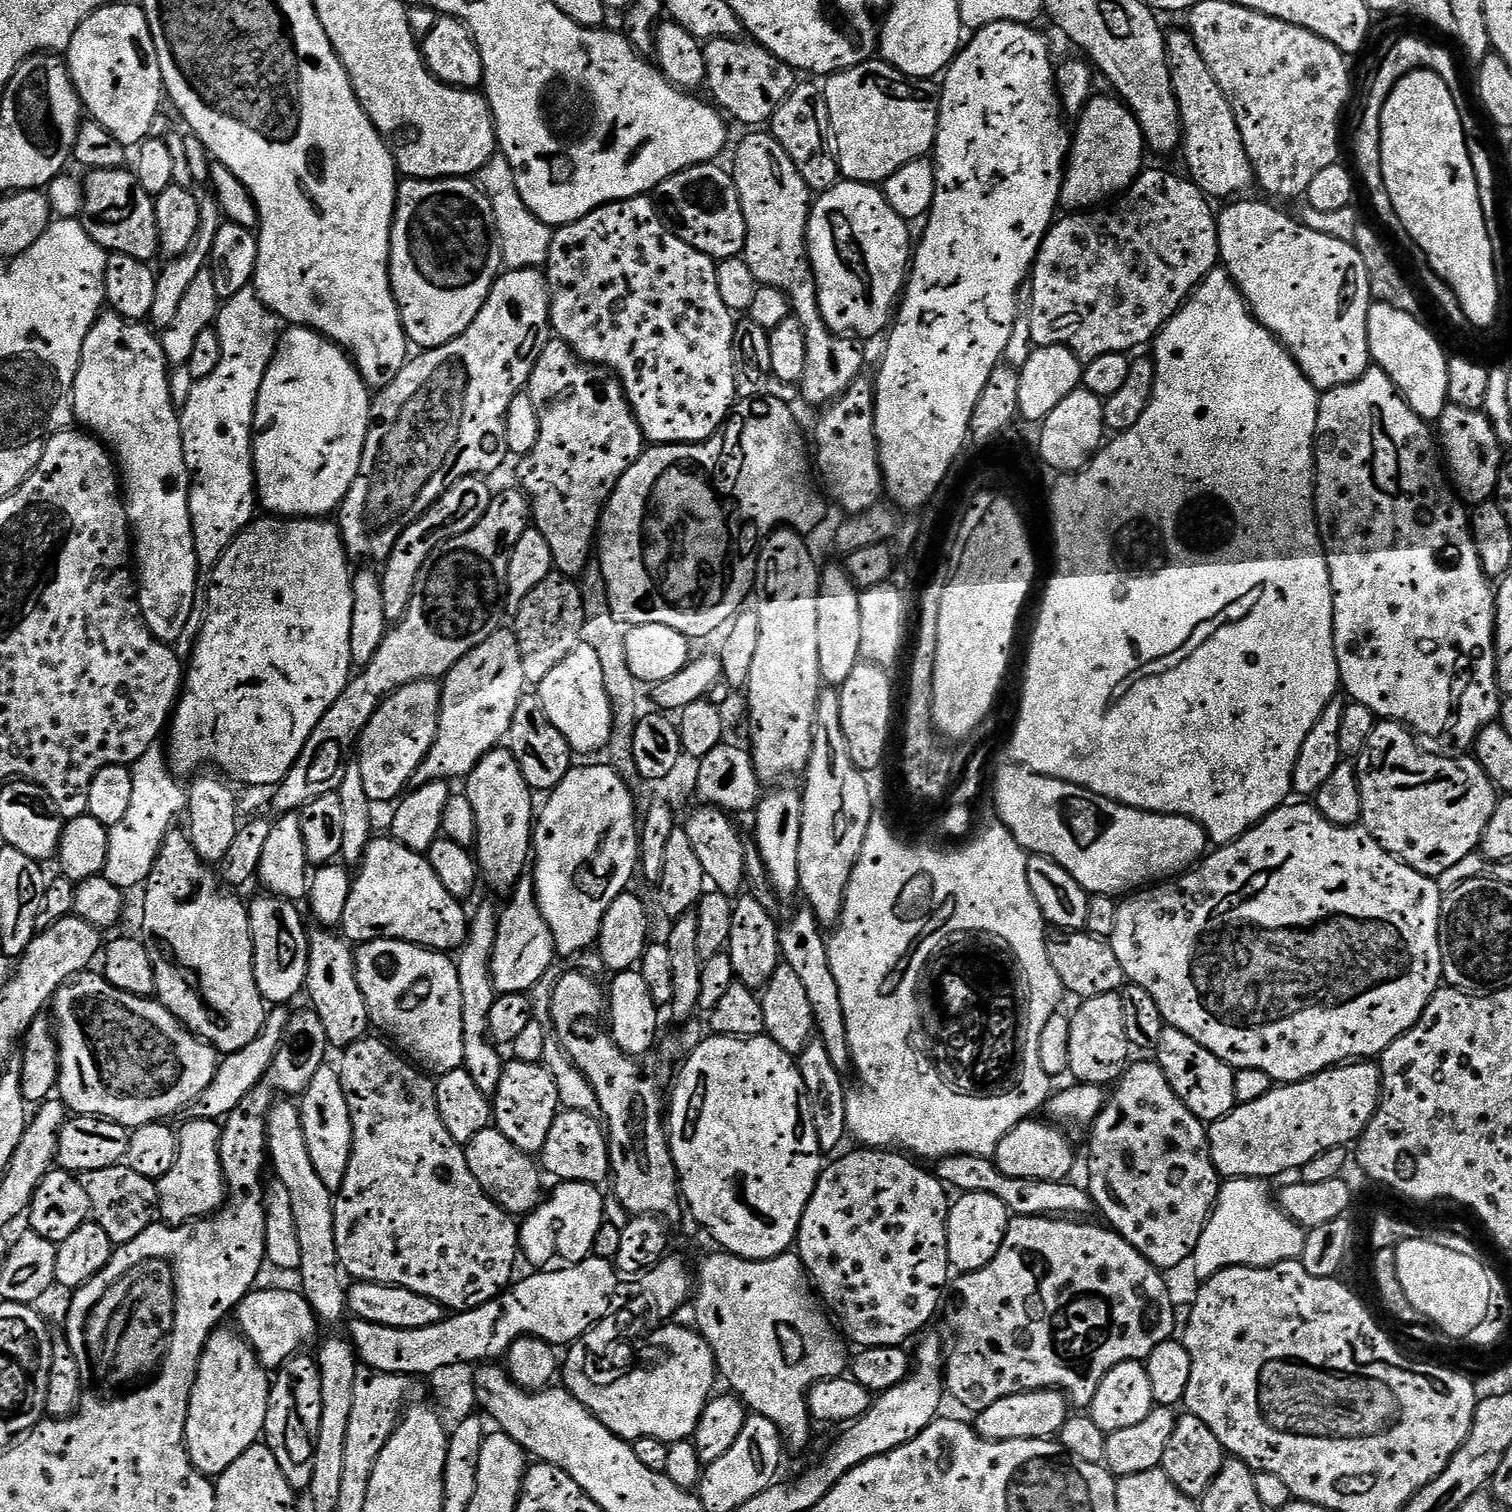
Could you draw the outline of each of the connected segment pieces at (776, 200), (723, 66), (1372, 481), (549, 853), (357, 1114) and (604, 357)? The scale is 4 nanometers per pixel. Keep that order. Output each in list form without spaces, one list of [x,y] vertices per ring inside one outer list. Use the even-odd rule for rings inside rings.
[[[752,130],[748,137],[736,148],[730,171],[732,180],[738,190],[738,198],[742,202],[742,218],[746,218],[746,242],[742,259],[746,266],[750,266],[754,278],[766,288],[777,288],[786,294],[790,303],[791,315],[802,322],[802,330],[806,330],[806,374],[802,374],[798,391],[804,395],[808,404],[827,406],[856,381],[865,371],[864,352],[859,348],[855,339],[844,334],[837,334],[830,330],[822,318],[822,310],[818,300],[818,286],[812,262],[808,257],[808,215],[812,213],[814,196],[806,186],[802,174],[798,174],[798,166],[782,150],[782,146],[768,130]]]
[[[719,36],[704,44],[706,62],[706,88],[712,91],[715,107],[733,116],[740,124],[764,126],[772,115],[790,98],[798,83],[798,73],[786,62],[774,58],[770,50],[751,38]]]
[[[1375,366],[1368,367],[1360,377],[1346,386],[1338,386],[1330,391],[1323,393],[1320,398],[1320,409],[1318,410],[1318,426],[1316,427],[1316,471],[1314,473],[1314,503],[1316,506],[1316,519],[1318,521],[1318,532],[1322,537],[1322,547],[1328,557],[1328,569],[1332,575],[1332,597],[1334,598],[1334,642],[1336,643],[1336,657],[1340,663],[1340,682],[1343,691],[1349,692],[1351,699],[1357,704],[1366,706],[1378,718],[1385,720],[1397,720],[1400,724],[1407,726],[1413,733],[1424,736],[1440,736],[1444,731],[1448,731],[1456,740],[1475,741],[1481,730],[1488,724],[1497,723],[1500,715],[1500,702],[1502,693],[1500,683],[1496,677],[1496,594],[1497,589],[1492,588],[1490,577],[1484,572],[1483,563],[1480,560],[1480,550],[1476,545],[1476,538],[1472,534],[1470,523],[1470,512],[1466,507],[1465,501],[1459,495],[1454,494],[1453,485],[1446,475],[1445,465],[1442,463],[1441,453],[1438,451],[1438,440],[1430,429],[1429,421],[1423,420],[1417,412],[1404,401],[1396,383],[1390,379],[1383,370]]]
[[[602,762],[602,764],[588,764],[585,768],[580,768],[580,766],[573,766],[572,769],[566,774],[566,778],[562,778],[562,782],[557,788],[553,788],[550,795],[547,797],[548,805],[544,809],[539,809],[538,819],[534,824],[534,868],[536,864],[536,876],[534,875],[534,887],[536,890],[536,901],[540,904],[540,909],[542,910],[542,918],[546,918],[546,926],[548,927],[548,932],[552,935],[552,941],[556,943],[556,951],[561,957],[563,956],[572,956],[575,952],[583,953],[585,950],[583,948],[588,948],[597,943],[600,939],[600,927],[602,926],[602,918],[606,914],[606,910],[610,910],[610,902],[614,902],[614,898],[618,898],[618,894],[622,894],[629,887],[628,884],[632,880],[632,875],[637,875],[638,869],[640,867],[640,829],[641,825],[638,823],[638,811],[635,800],[632,799],[632,792],[629,790],[626,782],[622,777],[615,772],[612,767],[609,767],[607,763]]]
[[[369,1034],[363,1040],[347,1045],[343,1049],[344,1057],[341,1058],[340,1064],[338,1063],[342,1090],[352,1119],[350,1162],[346,1166],[346,1178],[342,1182],[339,1192],[334,1196],[336,1206],[334,1238],[338,1242],[340,1267],[349,1277],[352,1275],[353,1281],[365,1280],[379,1284],[397,1284],[406,1290],[414,1290],[414,1294],[426,1294],[430,1298],[434,1298],[445,1310],[451,1310],[453,1313],[465,1312],[467,1308],[477,1308],[499,1296],[511,1285],[514,1278],[512,1272],[516,1256],[518,1258],[520,1254],[519,1225],[511,1213],[505,1211],[501,1204],[497,1204],[484,1193],[478,1178],[474,1178],[474,1174],[470,1170],[467,1151],[452,1137],[450,1130],[446,1130],[446,1126],[438,1114],[436,1080],[427,1071],[417,1067],[407,1055],[397,1051],[387,1039],[375,1035]]]
[[[647,195],[635,196],[633,200],[615,200],[613,204],[604,204],[573,224],[557,227],[553,231],[546,265],[548,292],[552,296],[551,331],[571,346],[582,360],[587,360],[589,364],[601,365],[619,376],[621,384],[624,385],[624,392],[628,396],[628,404],[632,407],[632,413],[636,415],[636,421],[649,445],[700,444],[724,427],[725,420],[737,403],[734,358],[736,320],[726,302],[722,302],[722,294],[718,294],[716,265],[717,261],[712,257],[694,250],[694,246],[682,242],[682,238],[672,233],[655,203]]]

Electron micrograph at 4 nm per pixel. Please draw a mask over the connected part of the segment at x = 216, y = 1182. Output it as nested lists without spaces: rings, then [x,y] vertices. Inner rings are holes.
[[[188,1120],[185,1128],[179,1129],[178,1158],[174,1166],[160,1180],[156,1181],[156,1189],[160,1195],[158,1216],[161,1221],[170,1224],[186,1224],[201,1216],[210,1216],[226,1199],[224,1187],[224,1171],[220,1161],[221,1125],[215,1120]]]

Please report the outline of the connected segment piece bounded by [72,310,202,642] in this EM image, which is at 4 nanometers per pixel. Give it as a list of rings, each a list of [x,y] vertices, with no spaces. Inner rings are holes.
[[[111,310],[101,314],[86,334],[86,342],[82,346],[72,410],[75,419],[81,420],[85,424],[81,425],[91,435],[114,450],[122,477],[124,508],[128,511],[134,541],[134,571],[138,577],[140,609],[156,637],[165,642],[176,642],[183,632],[189,631],[188,623],[198,591],[196,583],[202,580],[202,575],[196,561],[190,512],[192,478],[184,457],[178,408],[172,403],[170,365],[160,336],[147,323],[127,320]]]

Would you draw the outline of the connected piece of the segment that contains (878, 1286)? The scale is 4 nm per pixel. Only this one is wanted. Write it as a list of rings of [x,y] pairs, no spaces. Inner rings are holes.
[[[863,1147],[845,1156],[837,1155],[837,1160],[833,1164],[831,1161],[820,1173],[814,1194],[802,1214],[794,1248],[823,1307],[831,1313],[841,1333],[853,1345],[860,1344],[856,1346],[861,1349],[878,1346],[898,1348],[907,1345],[907,1340],[915,1332],[925,1331],[923,1328],[936,1316],[940,1299],[941,1304],[945,1299],[945,1285],[950,1280],[950,1192],[935,1171],[927,1172],[920,1165],[923,1163],[896,1150]]]

